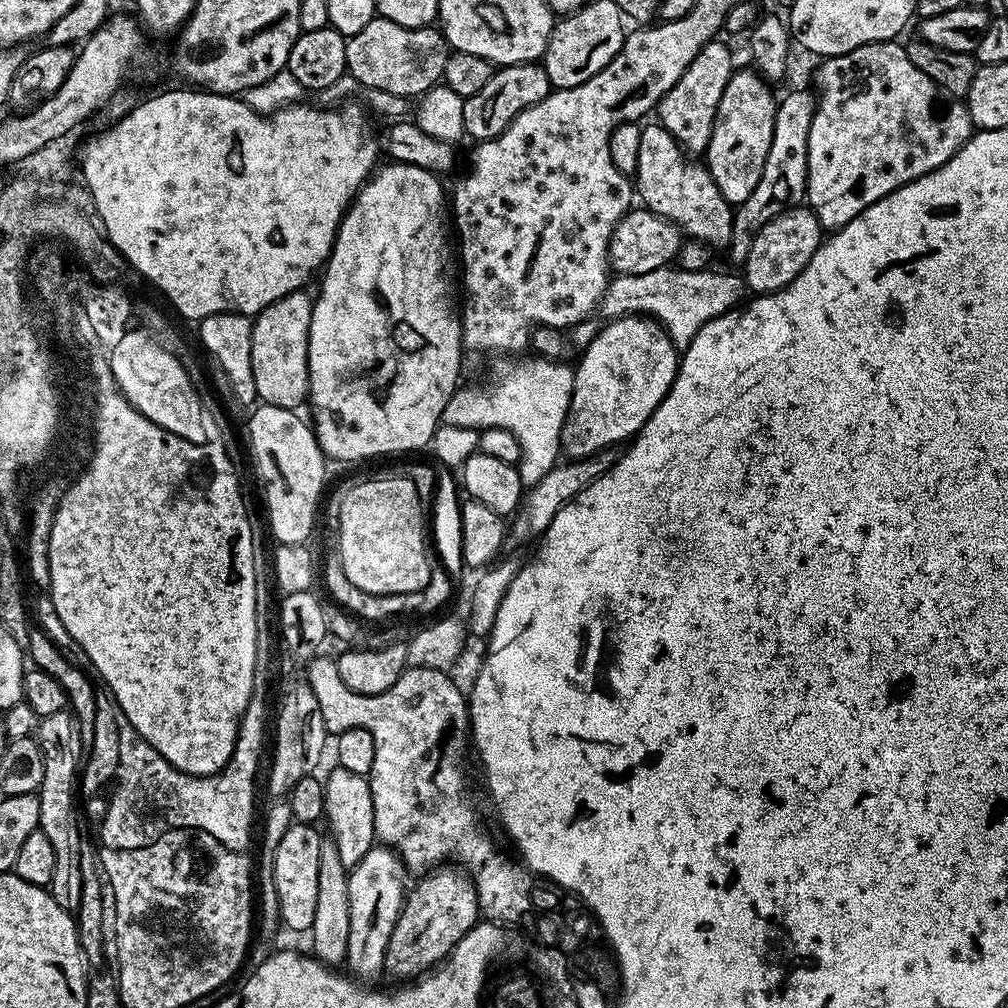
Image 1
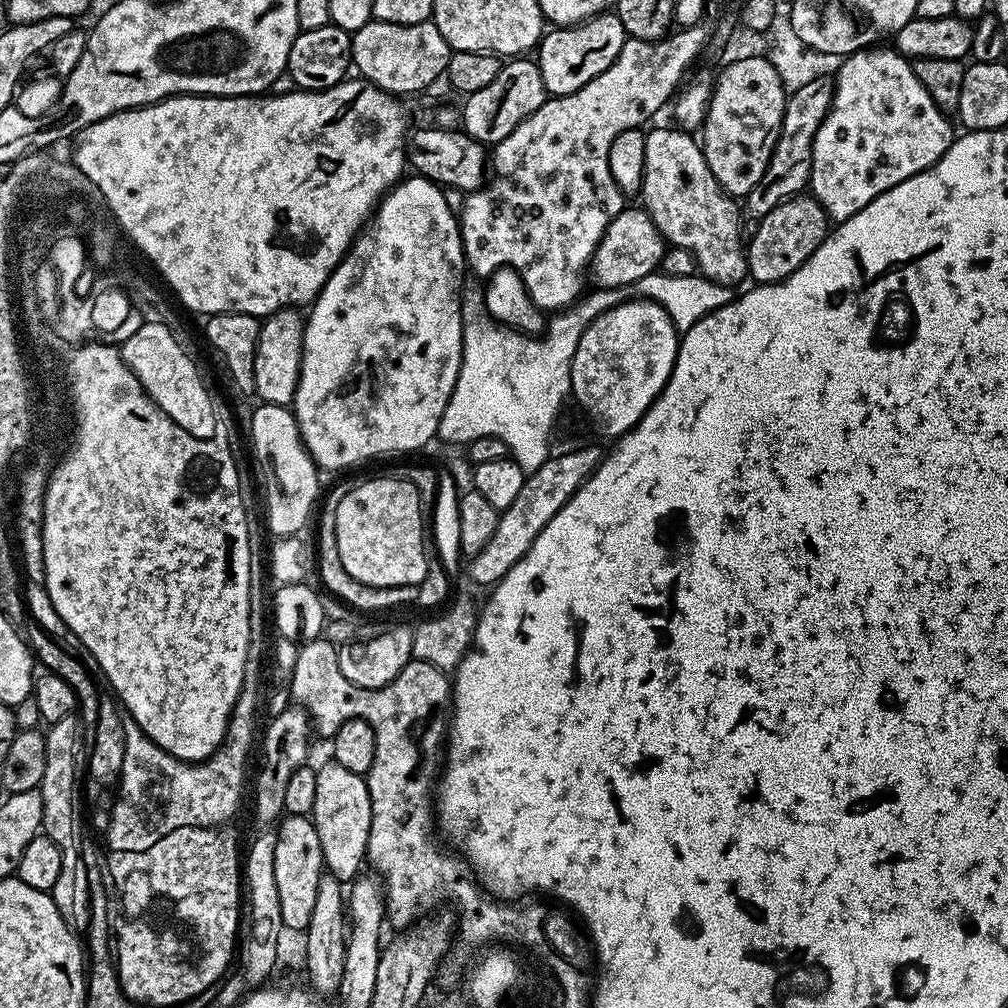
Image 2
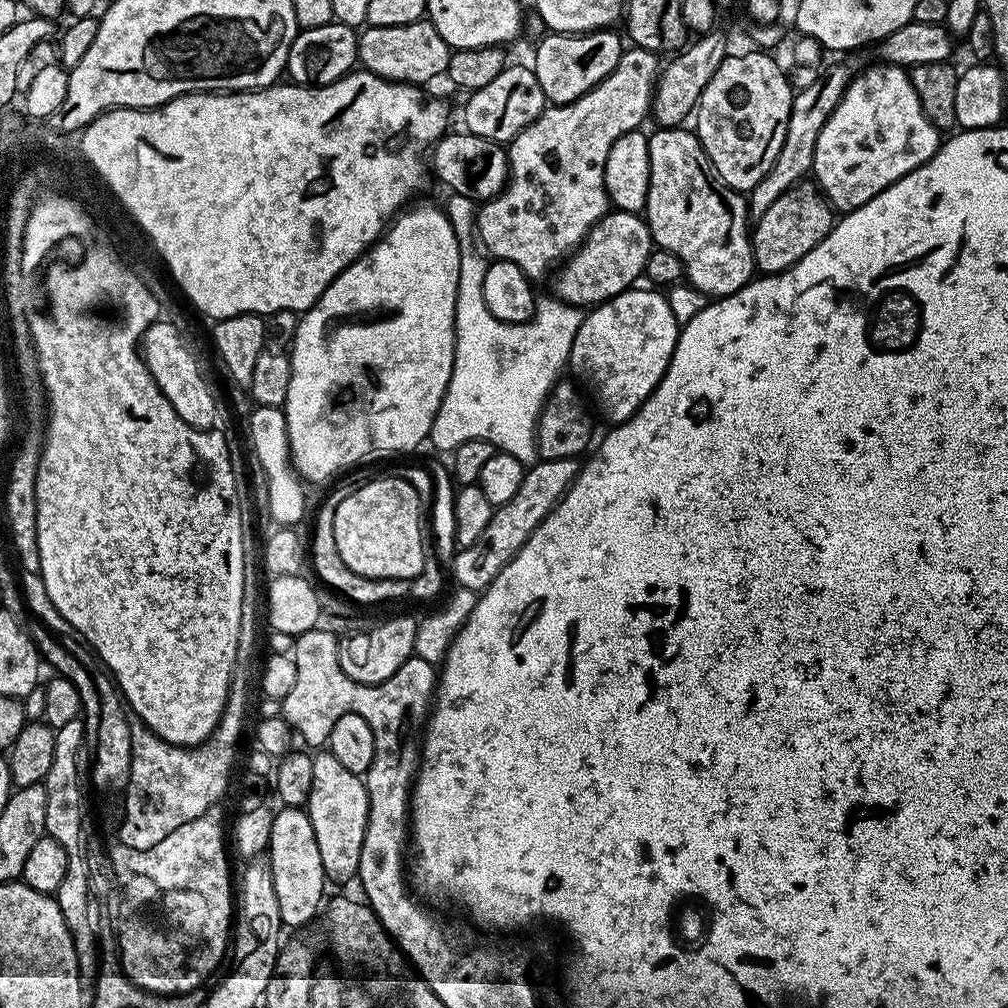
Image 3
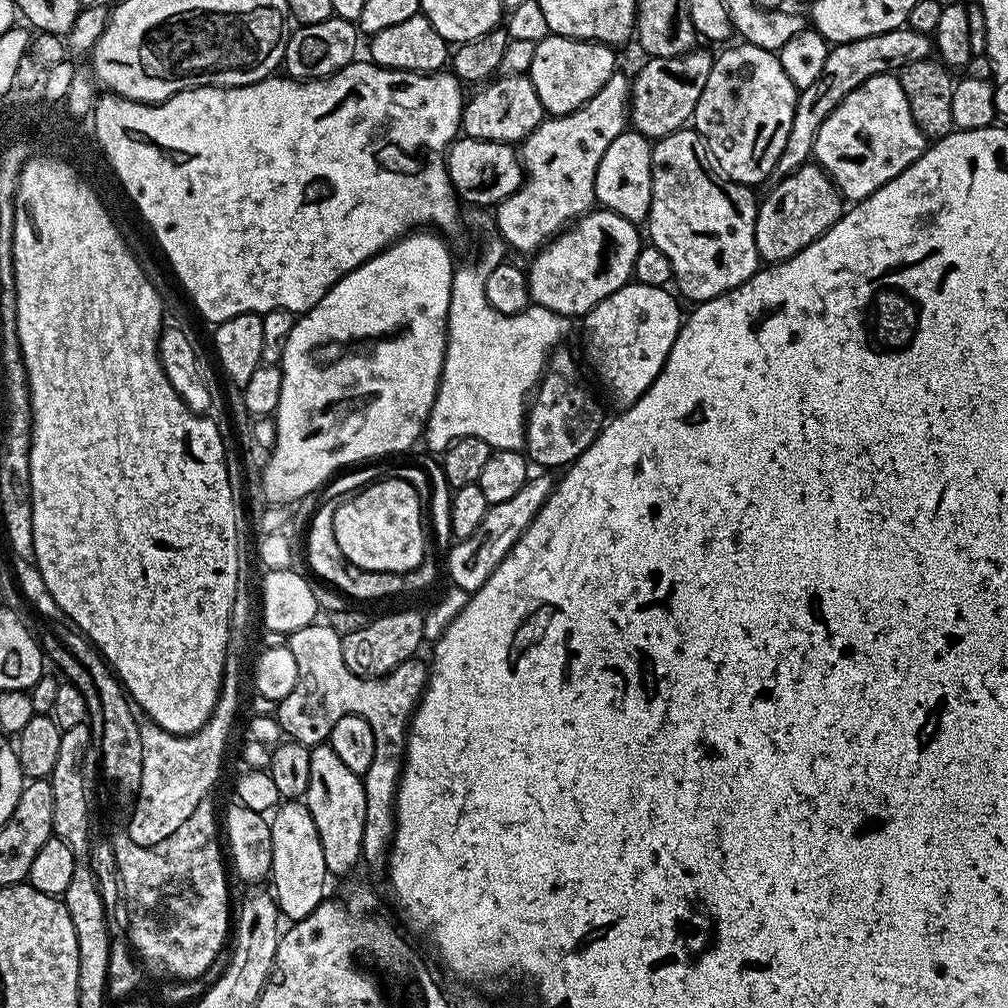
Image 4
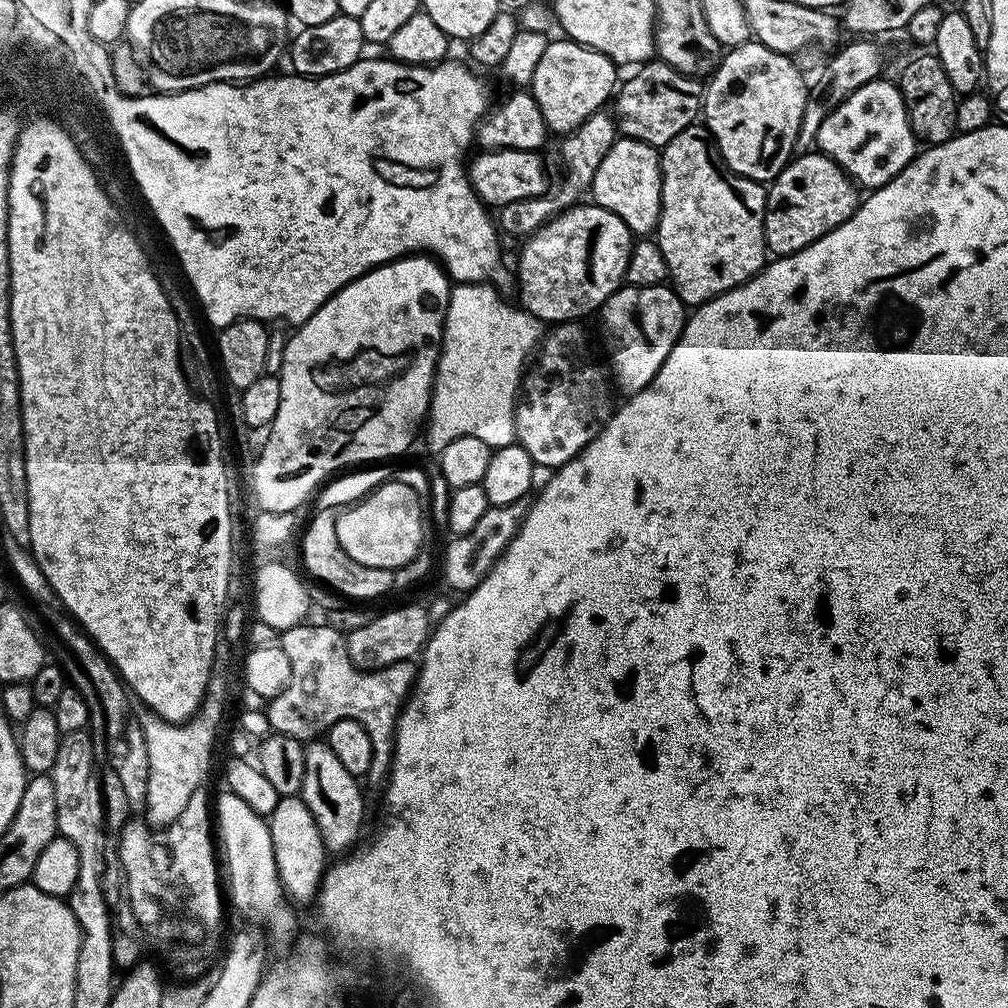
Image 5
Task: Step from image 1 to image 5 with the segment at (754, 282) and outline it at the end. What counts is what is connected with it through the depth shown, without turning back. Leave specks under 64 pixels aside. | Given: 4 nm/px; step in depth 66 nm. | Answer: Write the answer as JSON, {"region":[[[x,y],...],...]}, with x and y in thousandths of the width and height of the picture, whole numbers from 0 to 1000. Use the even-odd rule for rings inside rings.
{"region":[[[810,149],[789,154],[761,188],[761,206],[758,209],[758,239],[767,254],[782,254],[804,244],[849,210],[853,190],[830,163]]]}

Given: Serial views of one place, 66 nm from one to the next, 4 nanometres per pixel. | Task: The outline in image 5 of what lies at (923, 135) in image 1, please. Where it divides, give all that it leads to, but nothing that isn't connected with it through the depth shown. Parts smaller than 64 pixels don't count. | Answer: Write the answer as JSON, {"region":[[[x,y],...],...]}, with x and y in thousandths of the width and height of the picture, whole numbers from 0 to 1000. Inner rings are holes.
{"region":[[[877,78],[864,79],[859,81],[859,85],[847,89],[847,93],[839,96],[821,114],[819,121],[815,121],[815,125],[810,134],[809,146],[814,152],[822,155],[839,172],[842,178],[848,180],[857,188],[868,188],[877,183],[882,183],[911,154],[911,140],[909,134],[905,132],[892,86],[886,80],[884,83],[883,80]]]}

